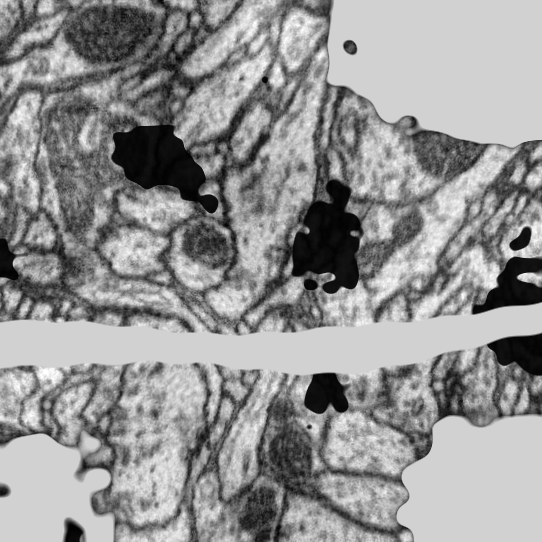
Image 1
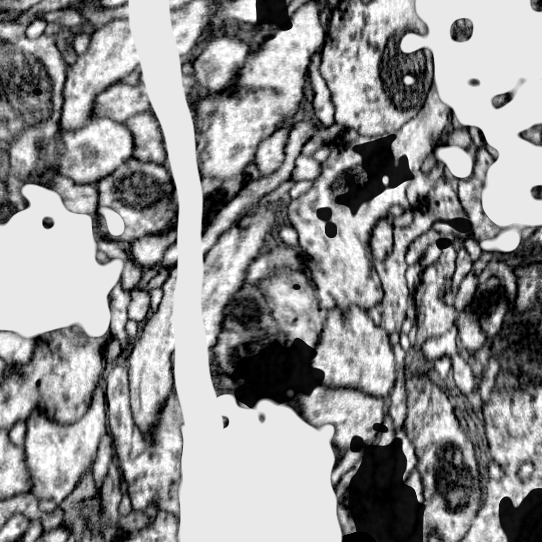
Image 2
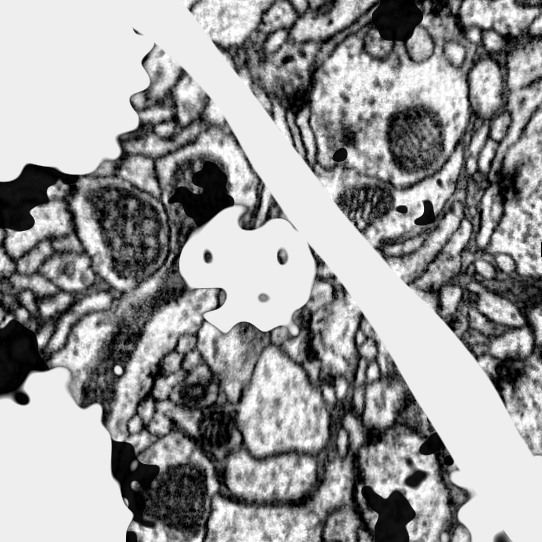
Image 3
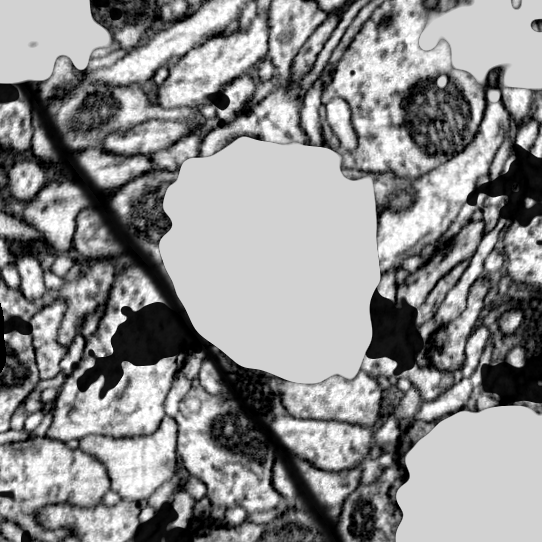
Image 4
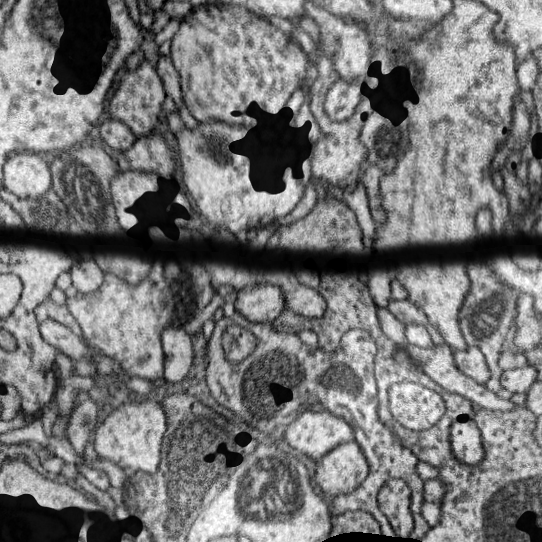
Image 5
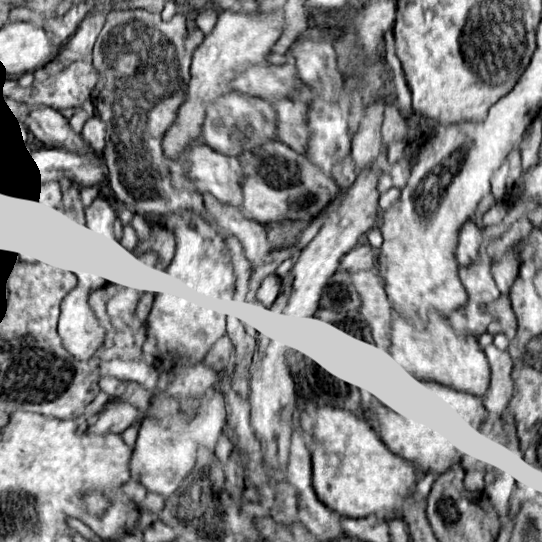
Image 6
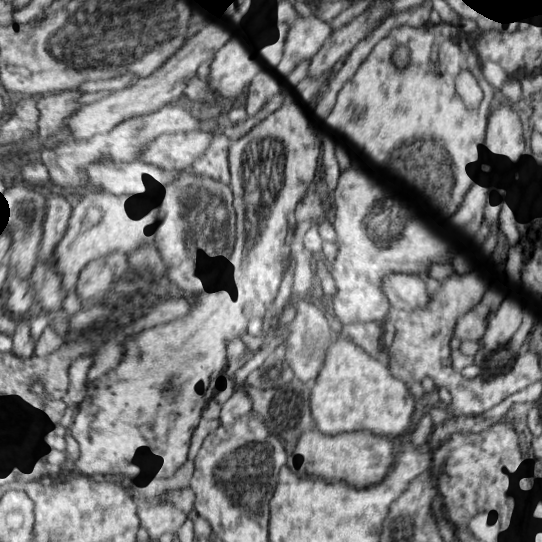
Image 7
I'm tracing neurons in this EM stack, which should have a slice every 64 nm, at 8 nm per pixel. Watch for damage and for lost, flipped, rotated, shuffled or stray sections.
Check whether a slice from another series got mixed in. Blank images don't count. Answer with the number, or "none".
5

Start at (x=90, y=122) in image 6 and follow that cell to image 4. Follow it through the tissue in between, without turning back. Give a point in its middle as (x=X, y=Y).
(x=26, y=179)

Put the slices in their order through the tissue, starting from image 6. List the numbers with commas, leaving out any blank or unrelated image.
6, 2, 1, 4, 7, 3

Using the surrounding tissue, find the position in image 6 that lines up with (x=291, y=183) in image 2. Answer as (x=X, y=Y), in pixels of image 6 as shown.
(x=380, y=191)

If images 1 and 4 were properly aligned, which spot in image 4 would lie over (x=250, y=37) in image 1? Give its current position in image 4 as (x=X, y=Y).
(x=237, y=22)

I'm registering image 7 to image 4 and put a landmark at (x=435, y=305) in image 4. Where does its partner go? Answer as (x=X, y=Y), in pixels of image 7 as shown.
(x=485, y=320)

